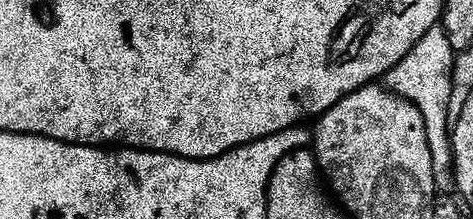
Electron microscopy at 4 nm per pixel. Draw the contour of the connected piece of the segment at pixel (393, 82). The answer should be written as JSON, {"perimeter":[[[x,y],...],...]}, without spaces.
{"perimeter":[[[437,25],[413,45],[413,49],[385,77],[387,90],[407,99],[425,117],[429,145],[433,153],[433,169],[435,170],[435,185],[439,195],[454,196],[455,185],[455,148],[453,146],[453,121],[449,117],[449,97],[453,97],[453,69],[455,60],[449,45],[449,37],[445,37],[442,26]]]}

